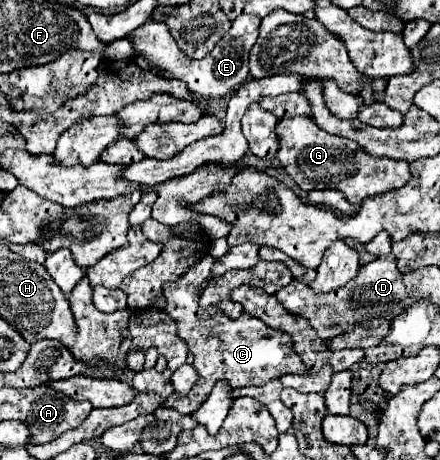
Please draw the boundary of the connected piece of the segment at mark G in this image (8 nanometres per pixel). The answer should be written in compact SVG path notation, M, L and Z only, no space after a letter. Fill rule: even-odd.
M284 118L278 122L276 130L280 138L280 152L276 158L282 168L294 178L294 182L306 192L332 188L344 192L352 204L360 204L366 198L398 190L410 180L410 166L406 162L390 162L390 158L370 158L370 154L362 152L356 142L340 136L330 136L328 132L320 130L312 118Z

